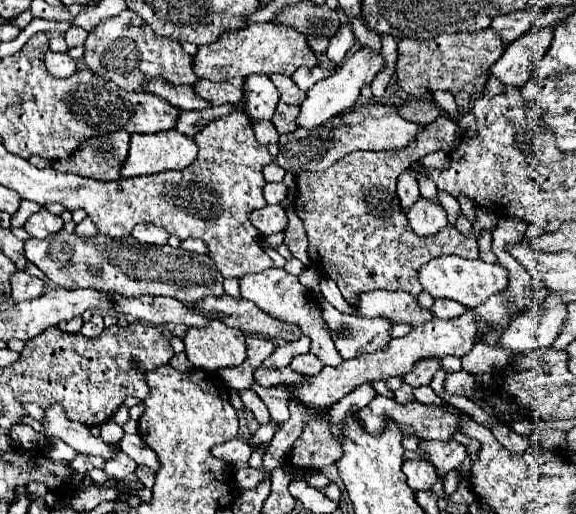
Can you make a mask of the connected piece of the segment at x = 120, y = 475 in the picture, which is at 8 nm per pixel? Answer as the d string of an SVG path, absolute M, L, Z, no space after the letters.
M120 452L112 462L104 464L104 472L108 478L116 478L116 480L124 480L126 476L132 474L132 470L136 468L136 462L132 458L128 458L124 452Z

